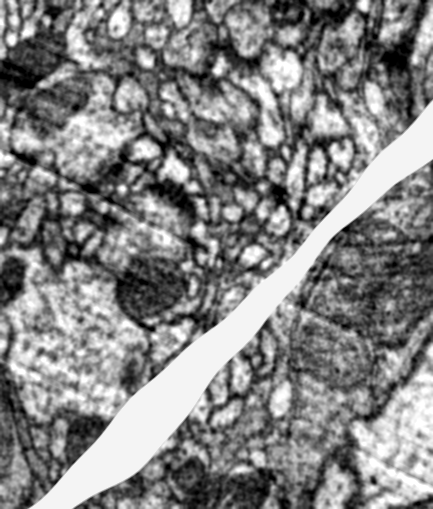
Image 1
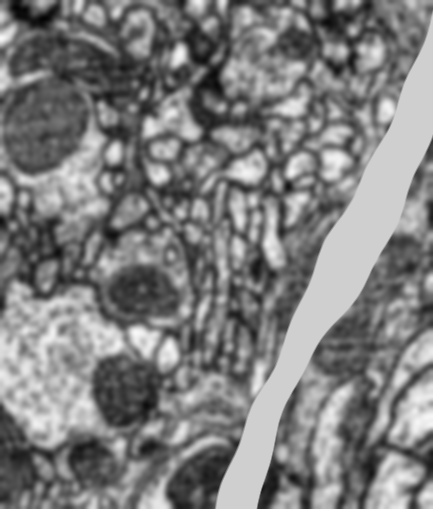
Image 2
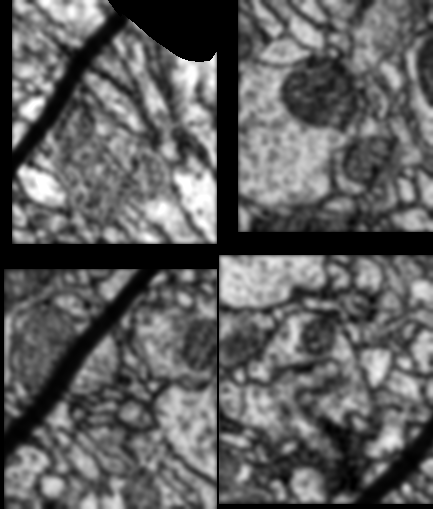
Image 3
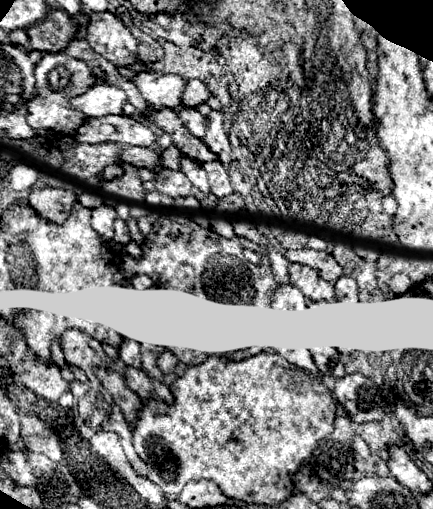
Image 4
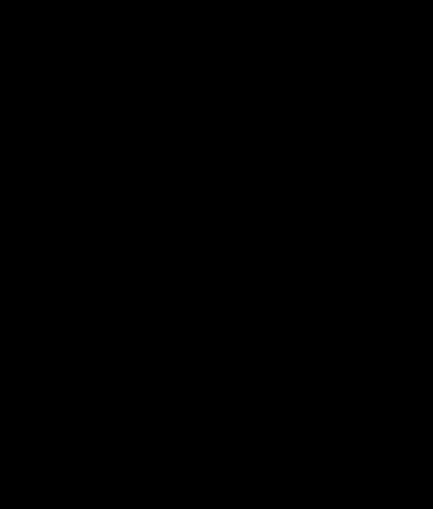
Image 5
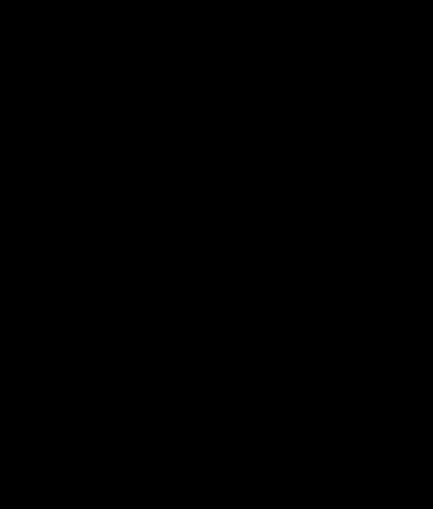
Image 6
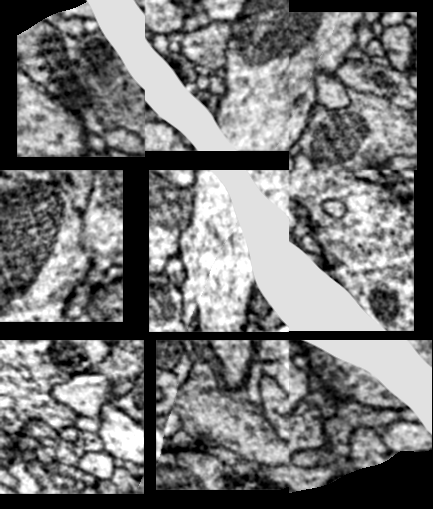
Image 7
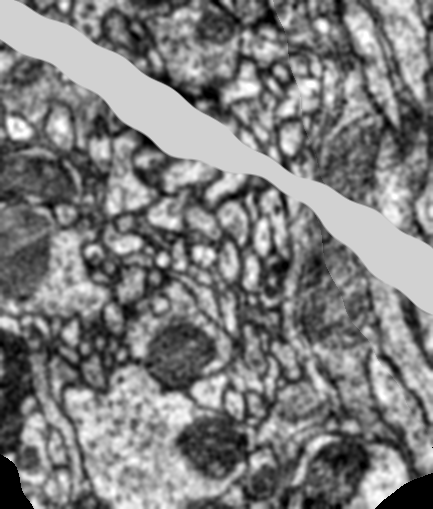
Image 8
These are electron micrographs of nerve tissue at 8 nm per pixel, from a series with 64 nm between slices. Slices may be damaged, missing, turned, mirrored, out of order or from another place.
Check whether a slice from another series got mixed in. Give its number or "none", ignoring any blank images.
7

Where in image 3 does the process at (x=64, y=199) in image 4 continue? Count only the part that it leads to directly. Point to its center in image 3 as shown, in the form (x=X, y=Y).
(x=71, y=303)

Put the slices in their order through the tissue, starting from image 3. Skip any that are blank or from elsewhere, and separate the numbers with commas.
3, 2, 8, 1, 4

